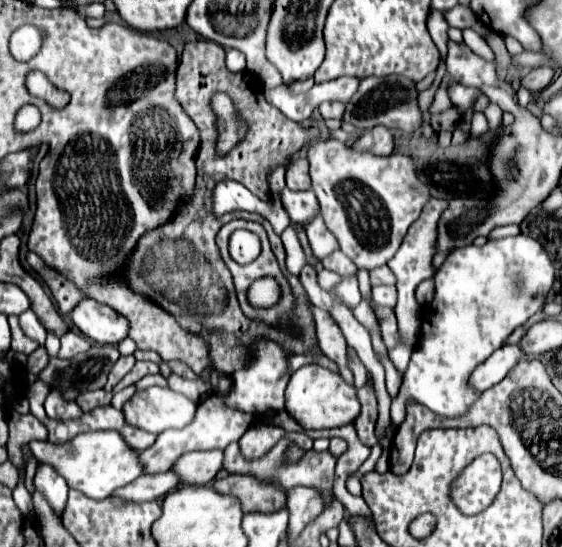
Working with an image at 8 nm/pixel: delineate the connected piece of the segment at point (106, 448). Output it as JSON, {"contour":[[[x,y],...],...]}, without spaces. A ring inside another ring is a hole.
{"contour":[[[97,430],[93,434],[79,434],[79,438],[73,438],[73,442],[65,446],[53,446],[51,442],[31,440],[29,448],[37,460],[55,466],[57,472],[67,480],[69,488],[75,488],[95,500],[111,496],[115,490],[131,484],[145,472],[145,466],[139,460],[139,452],[133,450],[119,432]]]}

